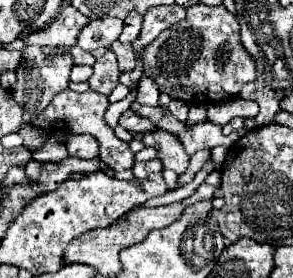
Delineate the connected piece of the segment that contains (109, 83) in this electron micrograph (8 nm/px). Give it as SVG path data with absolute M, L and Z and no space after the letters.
M108 49L106 55L96 59L94 63L94 75L88 79L90 89L109 96L114 87L118 85L118 75L120 75L120 69L114 57L114 51Z

